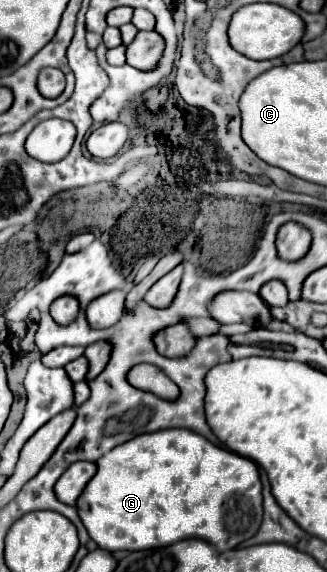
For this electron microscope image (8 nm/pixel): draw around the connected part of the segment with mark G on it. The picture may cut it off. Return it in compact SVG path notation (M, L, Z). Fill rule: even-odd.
M168 428L140 434L98 458L96 474L78 498L76 508L90 538L108 552L170 546L184 538L202 538L226 552L258 532L262 524L262 484L252 460L226 452L196 432Z

